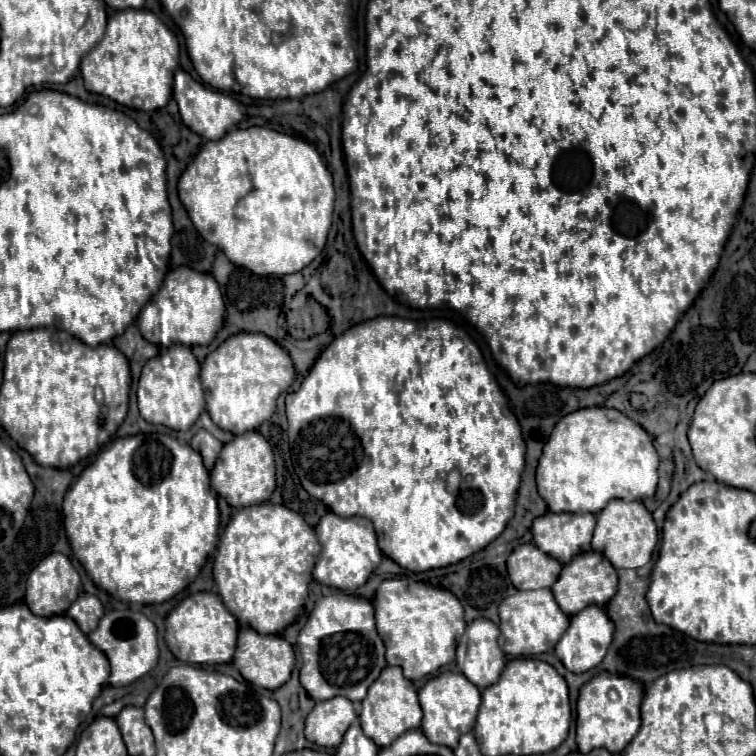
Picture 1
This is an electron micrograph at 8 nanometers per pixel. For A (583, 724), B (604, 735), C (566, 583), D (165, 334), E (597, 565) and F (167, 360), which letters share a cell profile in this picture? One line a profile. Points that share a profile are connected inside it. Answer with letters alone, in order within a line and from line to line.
A B
C E
D
F

